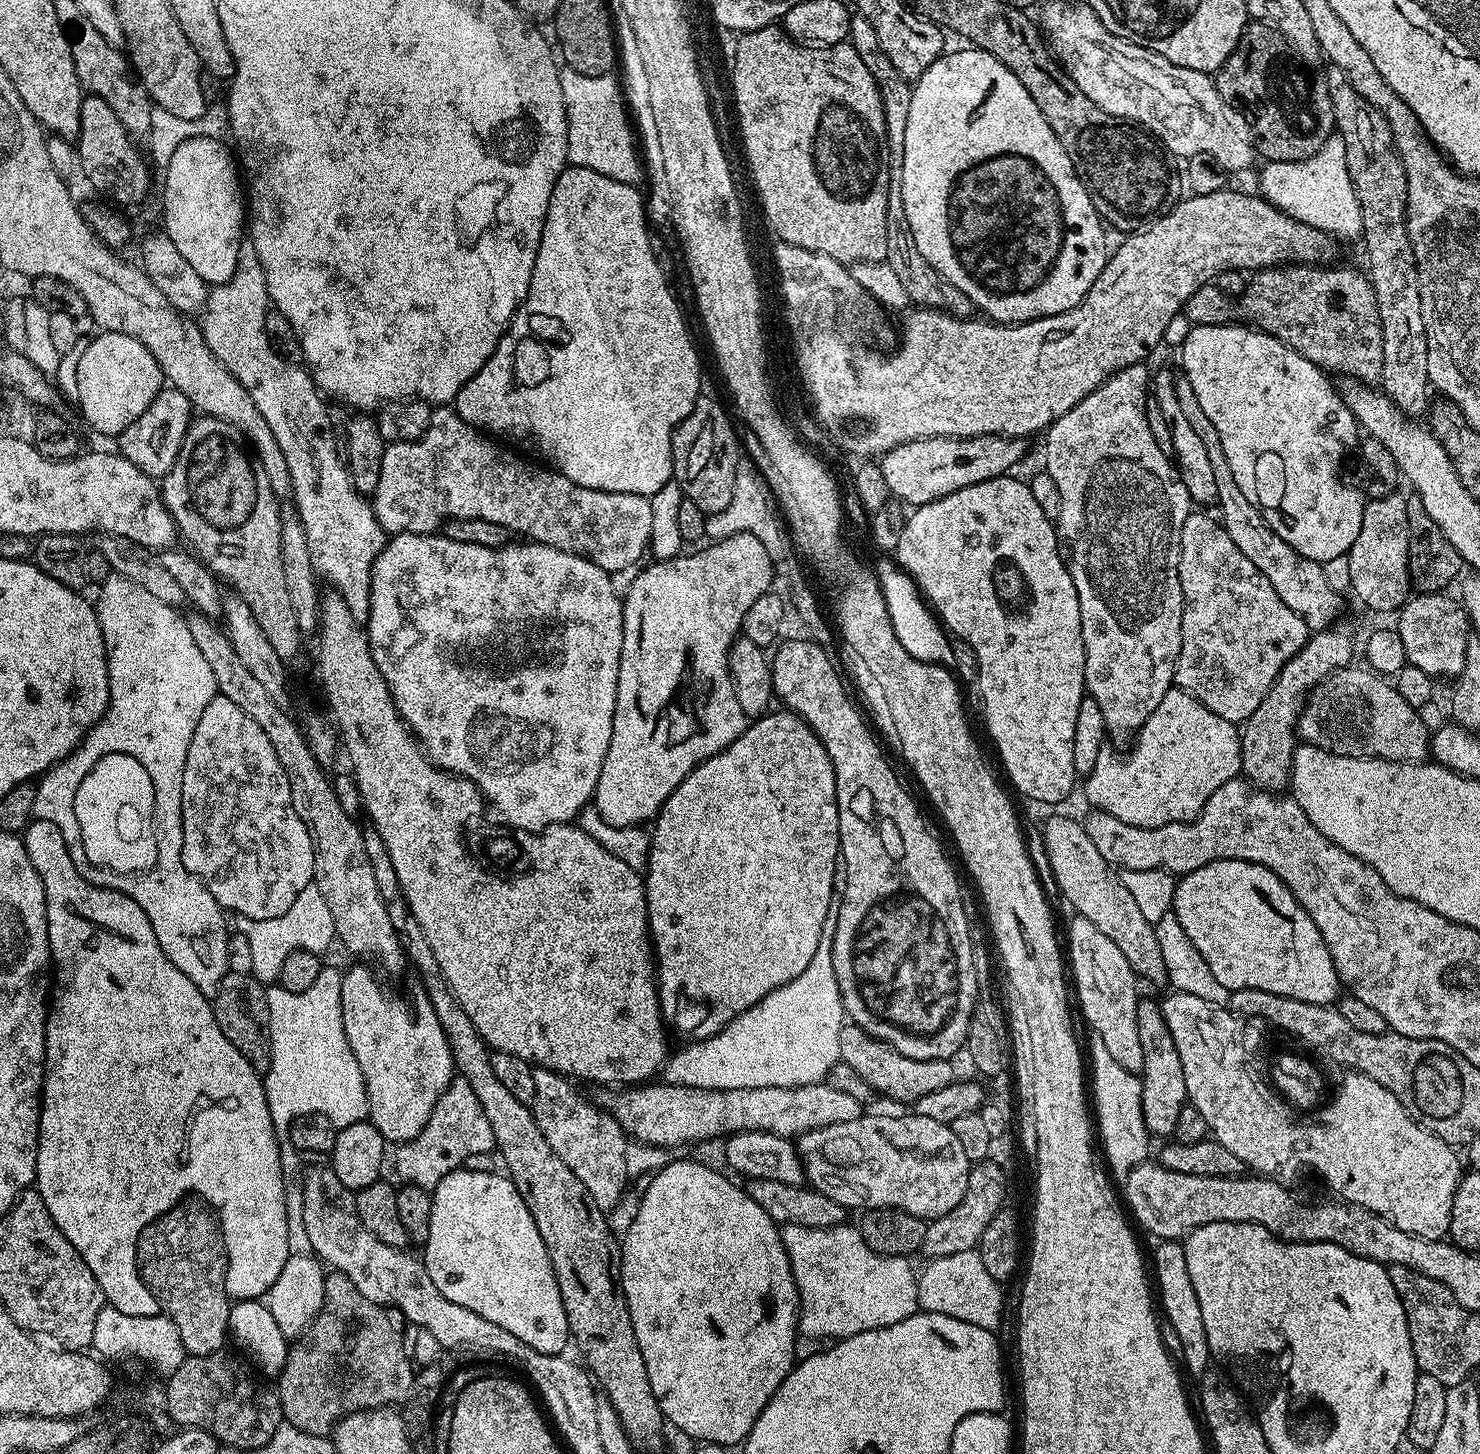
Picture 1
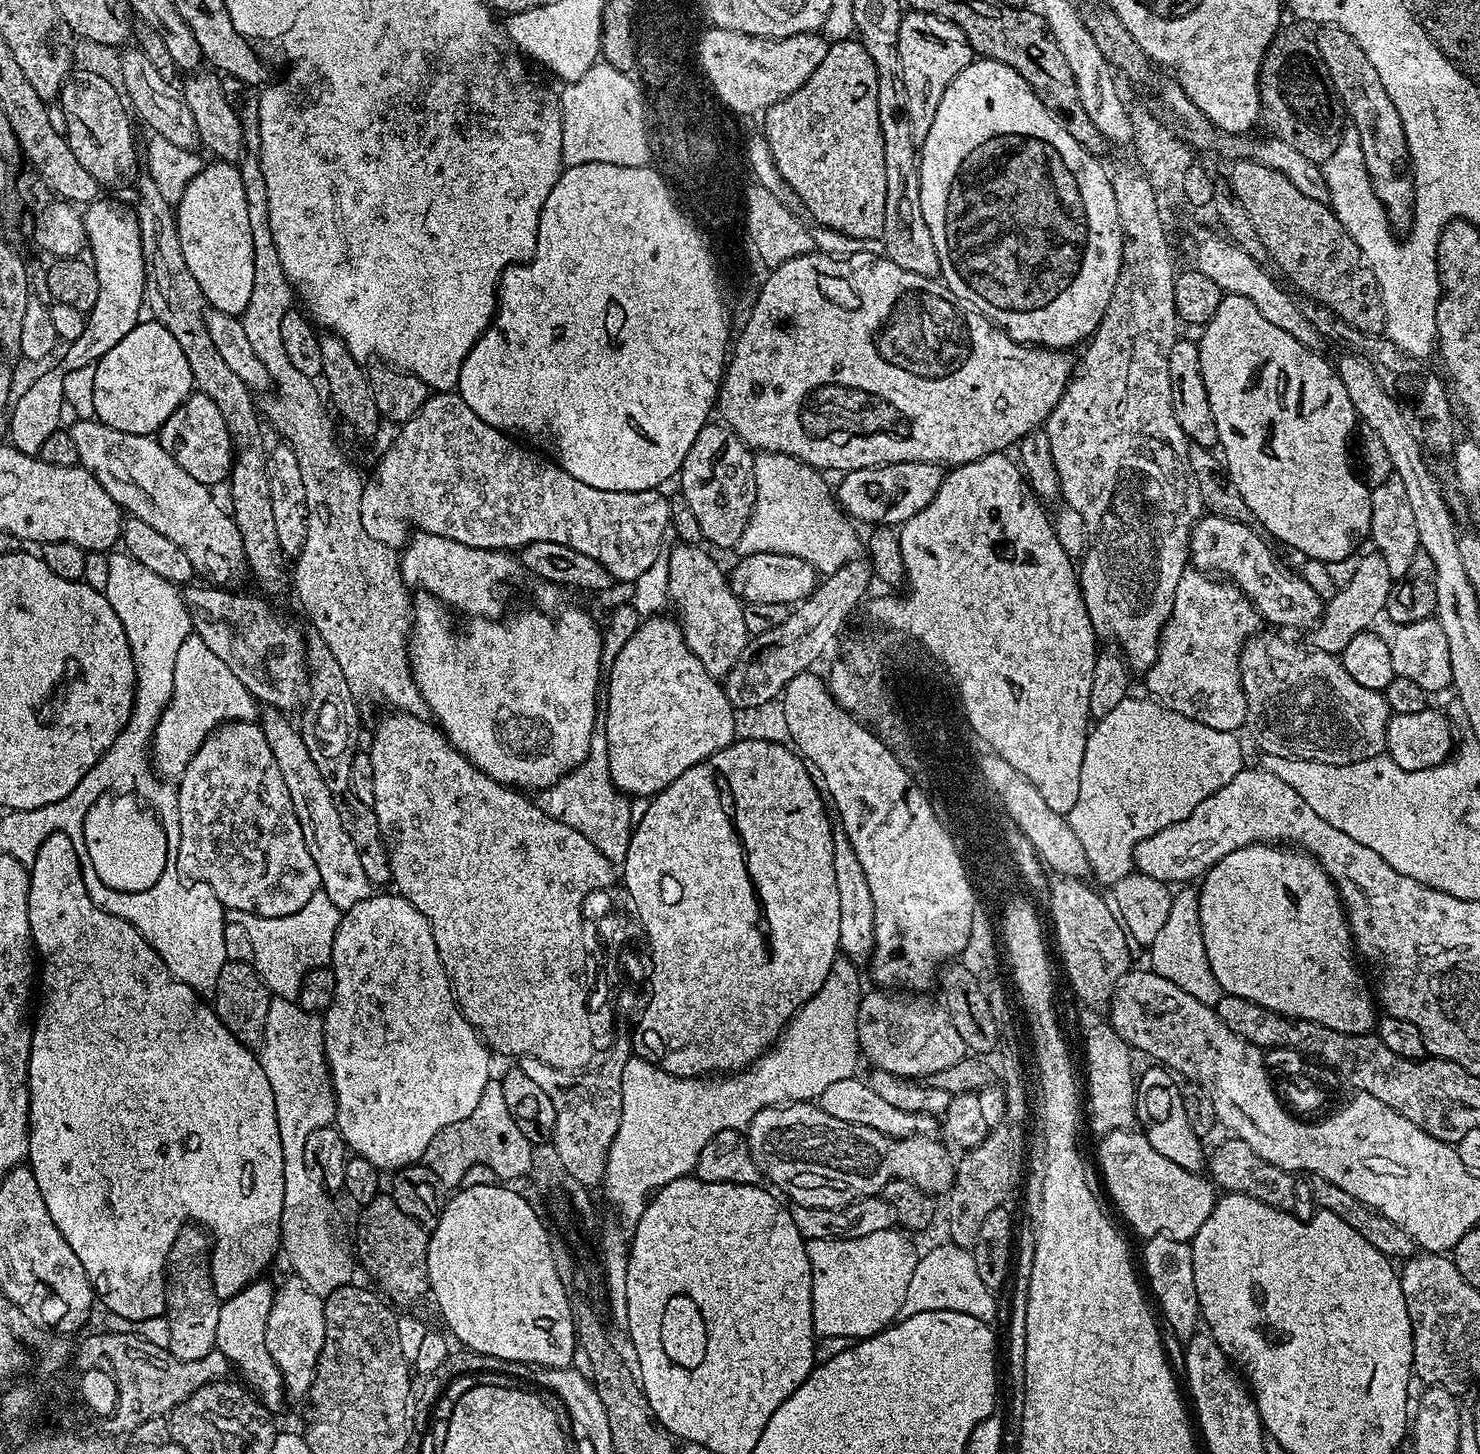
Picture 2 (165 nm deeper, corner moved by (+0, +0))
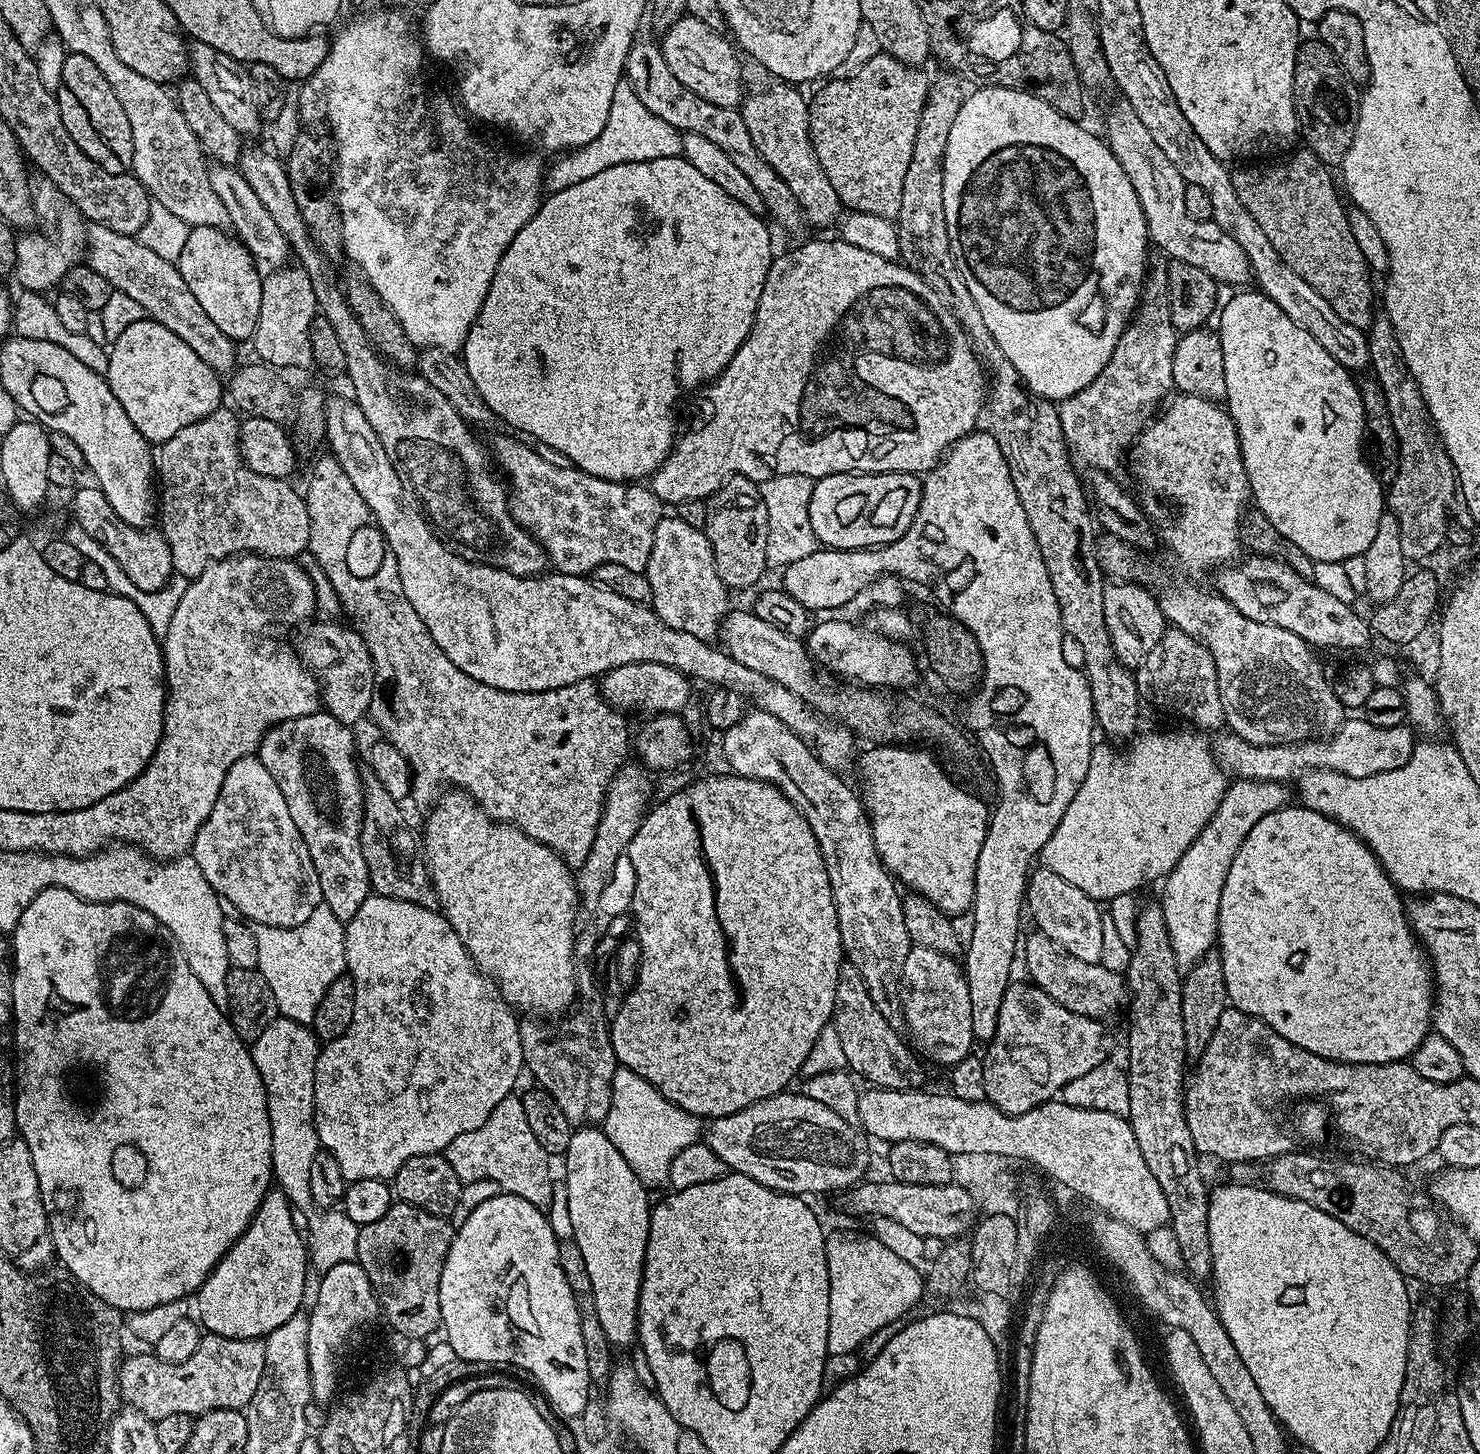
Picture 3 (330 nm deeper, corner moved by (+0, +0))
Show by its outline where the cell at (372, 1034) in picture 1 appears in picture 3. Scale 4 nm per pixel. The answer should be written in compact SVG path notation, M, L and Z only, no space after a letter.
M369 894L366 902L358 906L358 914L346 921L344 941L348 963L346 972L354 982L354 1022L350 1022L350 1030L346 1030L342 1038L327 1041L317 1051L314 1070L316 1109L312 1120L316 1124L321 1149L334 1156L345 1182L366 1178L391 1181L408 1159L418 1155L443 1153L444 1148L450 1146L454 1138L458 1138L458 1134L466 1134L466 1130L478 1130L478 1126L482 1126L482 1122L486 1122L486 1118L494 1114L494 1106L498 1106L502 1098L513 1095L515 1088L512 1087L524 1068L519 1038L520 1020L514 1009L498 995L492 981L477 969L472 955L466 950L466 946L462 946L462 938L458 938L450 922L436 908L423 908L414 902Z

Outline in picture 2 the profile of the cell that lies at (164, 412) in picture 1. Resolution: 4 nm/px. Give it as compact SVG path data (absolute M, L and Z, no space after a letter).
M193 391L192 395L187 396L178 410L174 410L170 418L166 418L158 433L158 441L162 450L170 454L174 462L198 482L215 486L219 480L229 479L234 465L232 436L218 406L214 406L214 402L206 398L206 394Z

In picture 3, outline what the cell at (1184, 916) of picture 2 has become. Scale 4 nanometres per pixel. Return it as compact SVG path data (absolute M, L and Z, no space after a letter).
M1233 779L1228 789L1223 789L1218 810L1206 822L1202 834L1190 842L1190 850L1178 858L1178 866L1169 876L1163 877L1164 893L1158 897L1162 914L1166 918L1166 930L1170 934L1176 965L1181 970L1194 967L1205 954L1213 951L1218 930L1218 906L1222 902L1222 886L1226 886L1226 874L1238 846L1254 830L1254 822L1289 803L1283 783L1274 780Z

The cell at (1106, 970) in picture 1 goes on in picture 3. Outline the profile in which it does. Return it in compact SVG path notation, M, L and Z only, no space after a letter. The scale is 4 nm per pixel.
M1037 867L1028 877L1026 908L1036 919L1035 927L1061 944L1071 956L1087 964L1101 963L1106 920L1100 917L1101 905L1080 890L1078 884L1066 882L1065 878L1048 868Z

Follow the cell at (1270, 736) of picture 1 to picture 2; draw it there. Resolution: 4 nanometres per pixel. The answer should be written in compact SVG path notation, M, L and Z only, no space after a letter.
M1369 552L1361 558L1348 582L1345 585L1343 583L1334 598L1325 603L1320 621L1311 631L1311 645L1320 652L1341 655L1352 638L1360 632L1367 631L1378 614L1380 616L1385 611L1393 588L1394 578L1389 574L1386 562L1375 552Z

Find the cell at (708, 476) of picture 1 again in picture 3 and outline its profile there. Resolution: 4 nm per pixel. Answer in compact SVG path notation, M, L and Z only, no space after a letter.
M744 476L729 477L723 488L705 503L706 518L702 529L713 551L716 572L730 590L748 588L766 571L766 539L769 538L769 519L762 502L759 485Z

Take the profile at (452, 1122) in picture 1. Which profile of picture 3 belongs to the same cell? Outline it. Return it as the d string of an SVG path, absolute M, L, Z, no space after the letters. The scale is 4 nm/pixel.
M519 1095L502 1098L502 1102L494 1106L494 1114L490 1114L490 1118L486 1118L478 1130L466 1130L466 1134L458 1134L458 1138L444 1148L442 1155L464 1184L478 1182L479 1179L493 1179L498 1182L501 1192L526 1198L526 1202L541 1210L551 1206L554 1175L548 1169L550 1157L534 1138Z

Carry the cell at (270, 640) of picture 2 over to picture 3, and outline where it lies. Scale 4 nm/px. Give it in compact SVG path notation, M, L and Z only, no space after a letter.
M340 622L319 623L308 626L313 628L303 629L305 632L300 636L298 655L304 661L305 668L316 677L322 689L322 704L326 711L338 722L356 726L372 704L372 691L378 688L376 665L372 662L366 642L355 628L343 628Z

